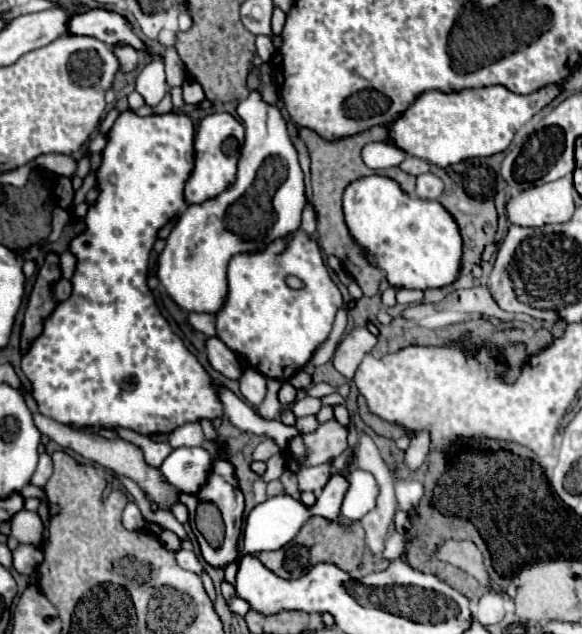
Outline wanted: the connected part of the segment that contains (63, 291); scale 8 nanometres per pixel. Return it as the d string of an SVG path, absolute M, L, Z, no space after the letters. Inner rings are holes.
M60 279L56 285L54 285L54 295L56 295L56 301L66 301L72 293L72 283L68 279Z

